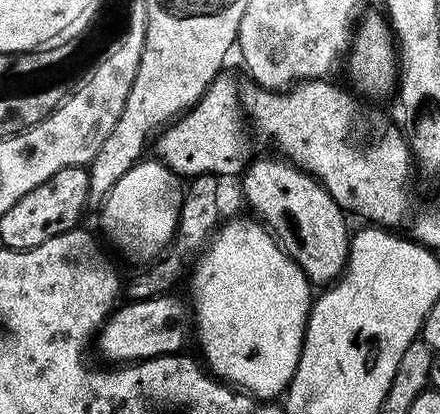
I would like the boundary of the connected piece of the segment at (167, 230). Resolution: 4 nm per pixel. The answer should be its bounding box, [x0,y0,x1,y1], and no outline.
[99,160,185,258]

